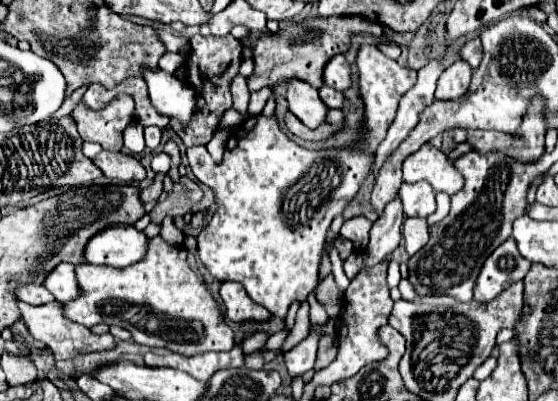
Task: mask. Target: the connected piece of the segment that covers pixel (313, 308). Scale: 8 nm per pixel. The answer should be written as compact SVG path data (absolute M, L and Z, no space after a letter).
M314 293L310 295L308 303L310 303L310 329L312 329L312 327L318 327L318 325L326 325L328 313L326 313L326 309L316 301L316 295L314 295Z

